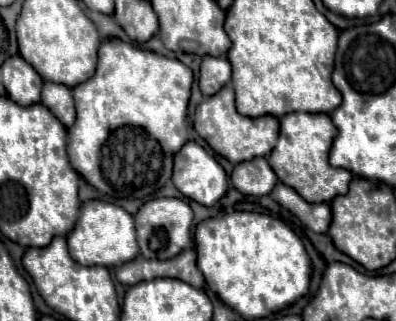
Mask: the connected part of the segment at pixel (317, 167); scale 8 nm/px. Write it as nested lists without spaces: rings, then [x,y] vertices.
[[[287,113],[281,121],[279,143],[267,157],[271,169],[277,173],[281,183],[297,189],[309,203],[331,203],[333,197],[347,193],[351,173],[347,169],[333,169],[329,165],[329,149],[337,135],[335,125],[325,113]]]

